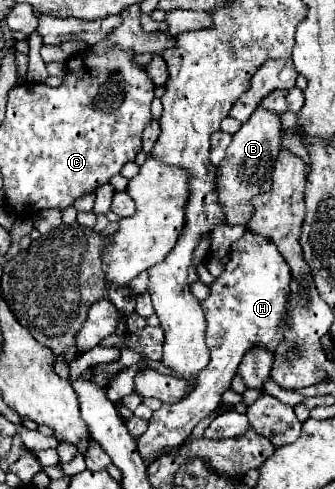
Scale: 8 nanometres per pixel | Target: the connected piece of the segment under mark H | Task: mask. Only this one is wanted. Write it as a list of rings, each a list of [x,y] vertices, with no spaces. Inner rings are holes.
[[[245,230],[245,234],[231,246],[231,262],[225,264],[225,272],[211,286],[211,296],[201,302],[207,320],[205,340],[211,360],[207,368],[199,372],[199,384],[189,396],[177,404],[163,404],[153,412],[147,432],[137,440],[137,452],[145,466],[153,464],[167,450],[179,448],[199,420],[219,406],[221,394],[231,388],[231,378],[237,374],[237,366],[247,350],[263,346],[269,352],[275,352],[275,346],[283,340],[279,326],[289,306],[289,282],[291,272],[277,246],[269,238]]]

